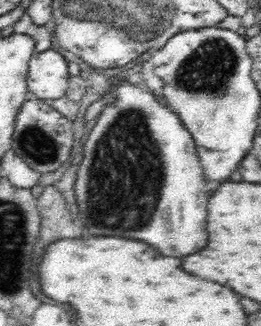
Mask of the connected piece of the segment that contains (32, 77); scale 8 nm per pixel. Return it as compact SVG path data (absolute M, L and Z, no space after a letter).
M52 48L36 51L27 75L31 96L48 101L59 99L69 93L71 76L67 59L59 51Z

